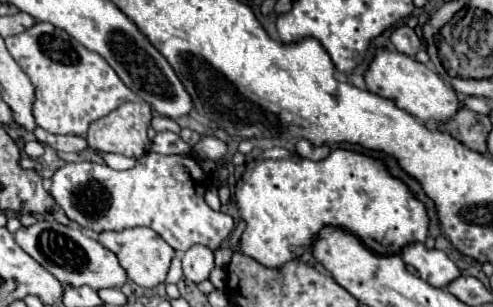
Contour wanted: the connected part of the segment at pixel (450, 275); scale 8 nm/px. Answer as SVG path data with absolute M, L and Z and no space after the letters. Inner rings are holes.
M412 243L408 245L400 257L404 263L414 265L418 269L420 279L424 279L428 285L444 289L448 283L460 277L460 269L452 259L448 259L442 251L438 249L426 249L424 243Z

